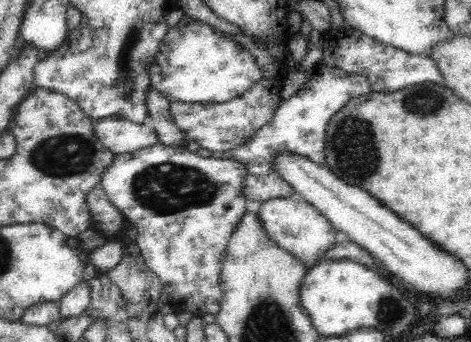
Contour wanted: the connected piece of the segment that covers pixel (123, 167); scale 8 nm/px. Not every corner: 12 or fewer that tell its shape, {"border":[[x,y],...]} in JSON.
{"border":[[160,141],[100,184],[171,302],[215,315],[246,169]]}

